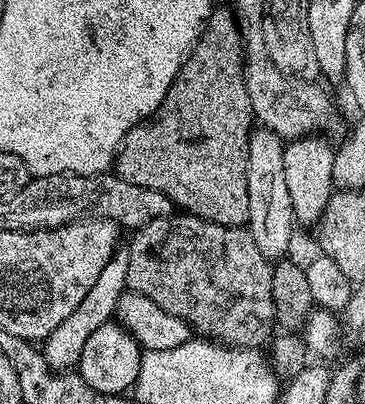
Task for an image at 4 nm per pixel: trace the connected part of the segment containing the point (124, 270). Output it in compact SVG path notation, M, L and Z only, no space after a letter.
M118 247L109 263L106 263L101 274L98 275L97 282L90 287L74 312L63 323L58 323L58 327L54 327L54 331L50 331L50 335L44 338L42 352L46 363L51 365L53 370L66 371L79 364L86 340L90 339L90 335L98 327L115 316L118 299L127 290L128 275L129 251L126 247Z

